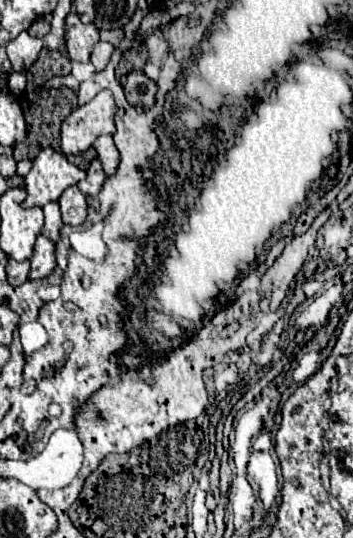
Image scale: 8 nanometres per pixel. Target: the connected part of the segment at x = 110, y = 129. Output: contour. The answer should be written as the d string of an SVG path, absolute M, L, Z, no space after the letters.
M110 90L98 92L88 104L78 106L62 122L62 152L80 154L92 146L100 134L114 134L114 98Z

